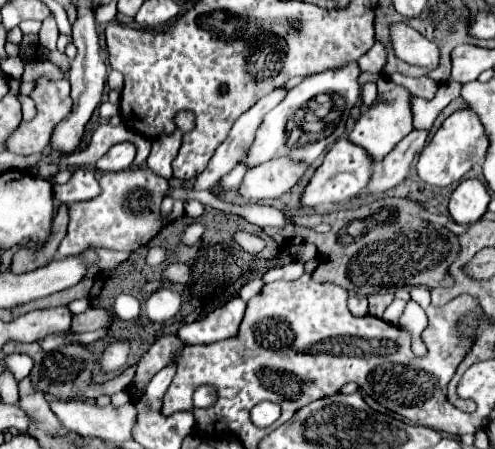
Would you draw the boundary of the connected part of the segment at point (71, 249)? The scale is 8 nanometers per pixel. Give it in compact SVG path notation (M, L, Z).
M137 167L119 173L105 173L99 183L103 189L99 197L85 203L73 203L69 207L71 221L67 235L59 245L61 257L77 255L89 247L103 247L111 251L135 251L141 245L149 243L163 227L159 207L163 201L163 193L169 189L167 179L155 175L147 167Z

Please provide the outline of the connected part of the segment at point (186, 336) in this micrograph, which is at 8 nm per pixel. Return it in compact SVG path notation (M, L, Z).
M239 297L229 299L223 307L213 309L203 319L185 323L179 329L179 337L191 345L195 345L195 343L207 345L207 343L235 337L237 329L241 325L243 313L245 313L245 301L241 301Z

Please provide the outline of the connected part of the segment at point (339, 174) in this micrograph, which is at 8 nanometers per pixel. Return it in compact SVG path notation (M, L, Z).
M345 137L337 139L325 153L323 163L315 169L307 187L303 189L303 193L299 197L301 207L315 207L321 203L339 203L339 201L355 197L357 193L361 193L365 189L365 185L371 177L371 167L373 167L373 161L361 147L353 145Z

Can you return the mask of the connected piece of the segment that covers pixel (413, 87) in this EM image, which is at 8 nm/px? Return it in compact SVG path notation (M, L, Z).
M394 73L390 76L390 79L401 87L405 87L411 95L417 95L417 97L423 97L423 99L433 99L437 89L439 89L439 85L429 77L409 79L409 77L403 77L400 73Z

